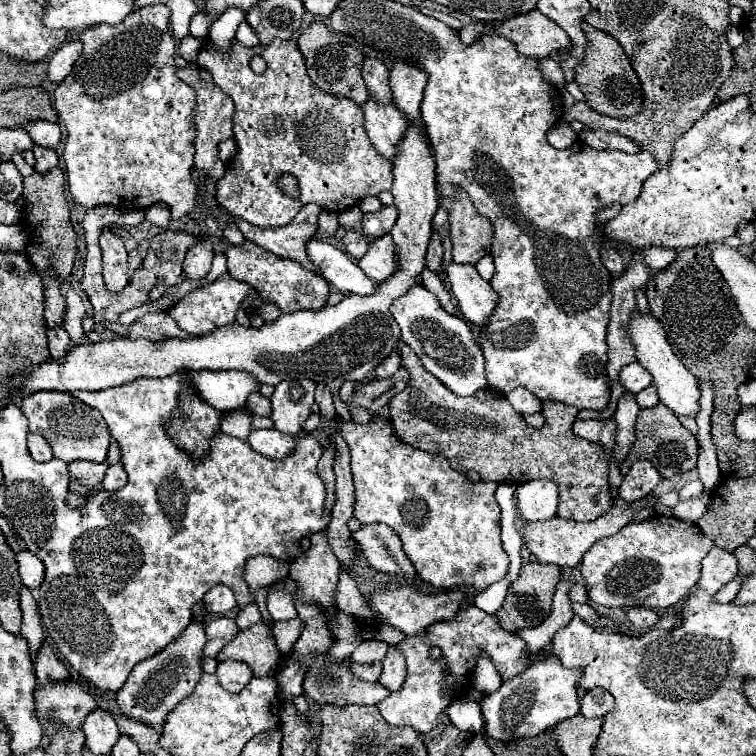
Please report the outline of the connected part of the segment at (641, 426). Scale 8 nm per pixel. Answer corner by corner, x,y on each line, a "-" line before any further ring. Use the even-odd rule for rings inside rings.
662,403
650,409
640,409
636,419
636,443
630,449
626,461
620,465
620,473
624,475
636,461
642,461
642,459
650,461
664,479
672,479
674,475
682,475
696,467
696,461
698,461
696,437

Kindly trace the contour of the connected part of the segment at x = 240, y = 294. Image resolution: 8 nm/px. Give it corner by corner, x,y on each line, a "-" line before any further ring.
224,273
216,281
190,291
180,303
176,303
170,309
170,315
172,315
172,319
184,331
194,333
194,335
206,335
208,331
216,331
216,327
222,327
222,325
232,323
236,319
238,309
242,307
242,303
246,301
246,297
252,295
252,293
256,293
256,291
248,283
238,283
236,279
230,279
230,275

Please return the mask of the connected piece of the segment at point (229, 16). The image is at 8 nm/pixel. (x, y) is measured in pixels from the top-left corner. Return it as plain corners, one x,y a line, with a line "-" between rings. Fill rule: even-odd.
228,9
224,15
220,15
212,25
210,25
210,41
216,49
220,51
228,51
232,49
232,43
236,41
234,35
236,35
236,29
238,25
244,21
244,15
240,15
238,9

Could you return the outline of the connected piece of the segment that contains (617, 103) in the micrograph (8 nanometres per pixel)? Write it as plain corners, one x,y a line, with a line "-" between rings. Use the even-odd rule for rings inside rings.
586,21
582,23
582,27
584,27
584,35
588,35
588,47
584,51
584,59
580,59
574,71
574,81
580,85
586,103
600,115
618,117
618,119
634,117
642,107
642,89
620,43
608,33
594,29

